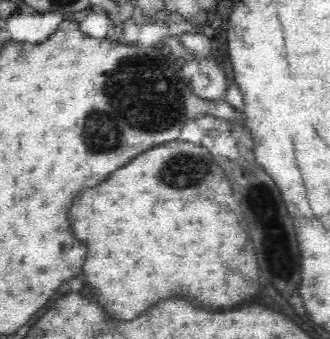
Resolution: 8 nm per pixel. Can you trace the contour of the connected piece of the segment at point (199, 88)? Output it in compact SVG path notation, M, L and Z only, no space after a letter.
M214 56L200 57L199 69L188 83L192 94L204 102L221 100L226 95L226 77Z

